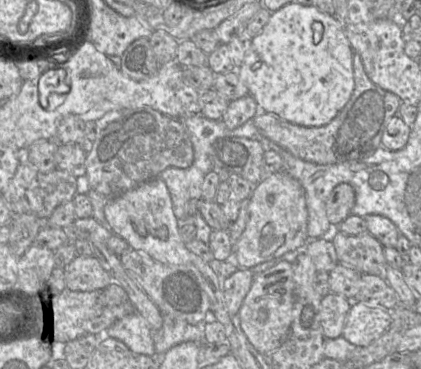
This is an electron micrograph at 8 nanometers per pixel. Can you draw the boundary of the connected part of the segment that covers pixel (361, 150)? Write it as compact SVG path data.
M357 53L353 56L354 90L348 103L326 125L308 127L290 123L279 116L260 112L253 122L263 136L273 141L292 155L319 165L359 161L382 147L381 141L388 122L402 105L400 97L386 91L367 76Z

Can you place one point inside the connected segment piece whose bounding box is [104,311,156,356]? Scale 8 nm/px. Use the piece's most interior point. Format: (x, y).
(133, 330)

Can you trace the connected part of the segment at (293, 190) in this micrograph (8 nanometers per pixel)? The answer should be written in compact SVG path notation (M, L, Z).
M284 170L264 176L256 184L248 199L248 220L244 231L233 246L233 254L228 261L240 265L243 269L250 269L258 264L277 259L285 254L292 254L304 248L309 241L307 236L308 213L305 192L300 183Z

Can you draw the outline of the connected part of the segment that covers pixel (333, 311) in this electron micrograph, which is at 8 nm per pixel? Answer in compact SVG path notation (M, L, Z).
M330 292L321 300L320 322L325 339L335 339L342 336L346 317L353 300Z

